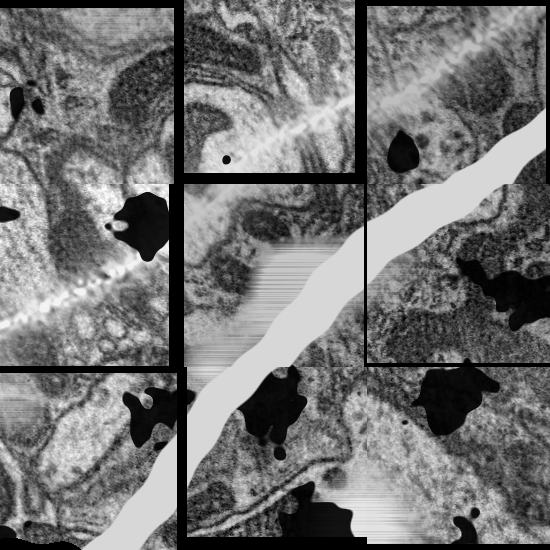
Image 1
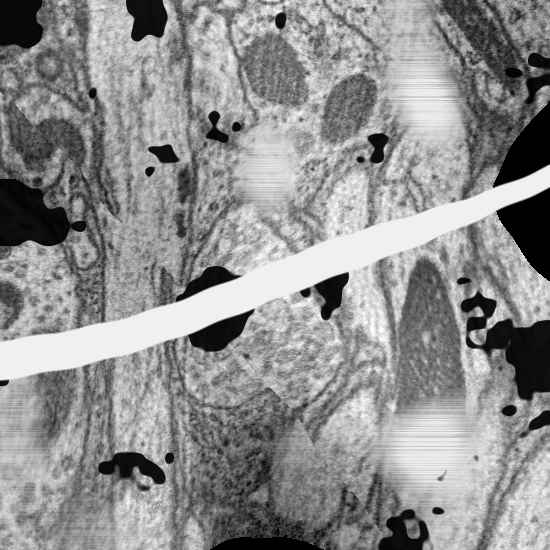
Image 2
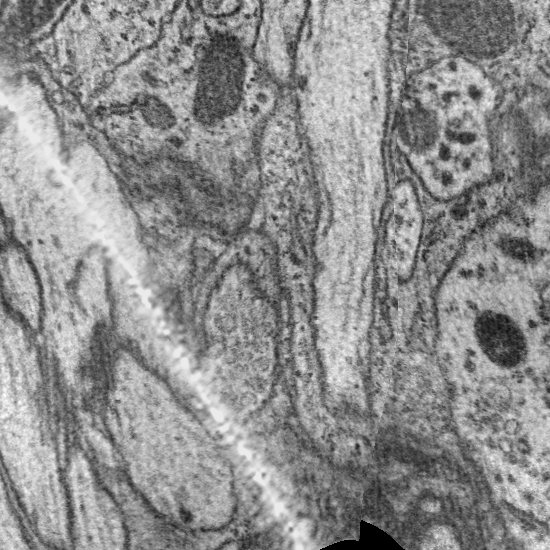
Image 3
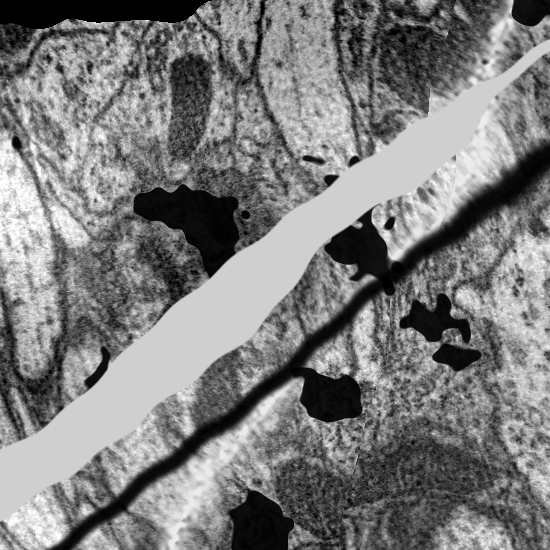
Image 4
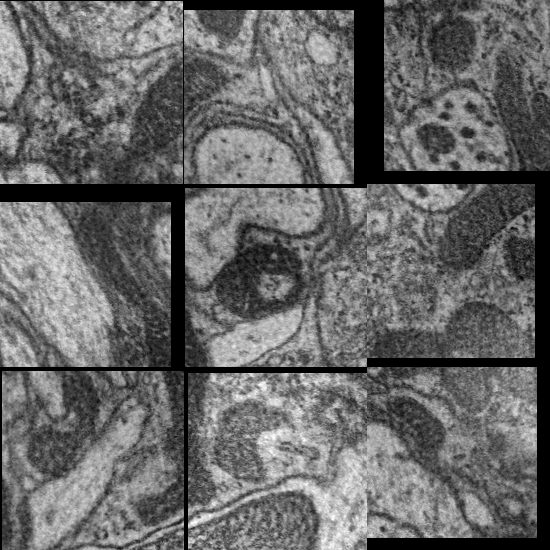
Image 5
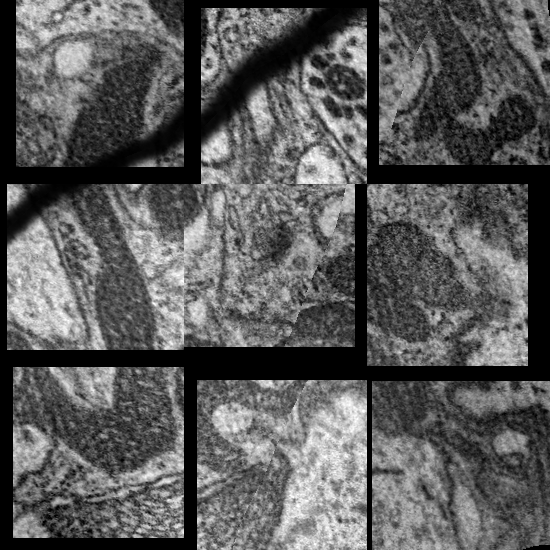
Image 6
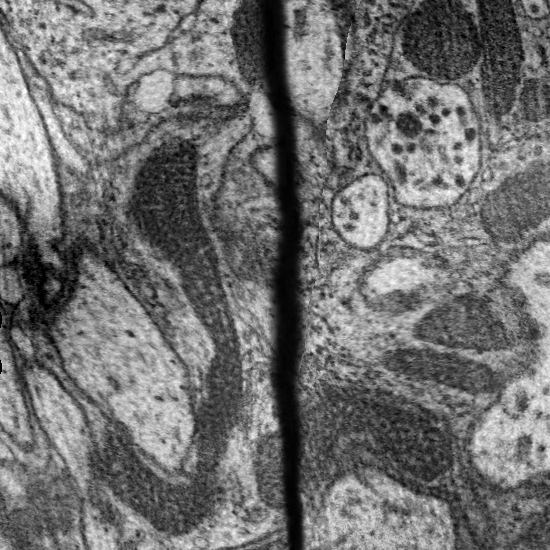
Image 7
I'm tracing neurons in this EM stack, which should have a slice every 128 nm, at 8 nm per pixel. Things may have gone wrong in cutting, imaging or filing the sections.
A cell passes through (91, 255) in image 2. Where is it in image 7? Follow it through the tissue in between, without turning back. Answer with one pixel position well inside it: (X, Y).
(360, 209)

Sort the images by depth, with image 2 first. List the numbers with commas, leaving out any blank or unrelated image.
2, 3, 4, 7, 6, 5, 1

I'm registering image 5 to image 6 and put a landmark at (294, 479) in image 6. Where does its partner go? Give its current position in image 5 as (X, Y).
(324, 532)

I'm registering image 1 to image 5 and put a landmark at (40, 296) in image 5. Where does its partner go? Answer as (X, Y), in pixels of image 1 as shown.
(6, 272)

